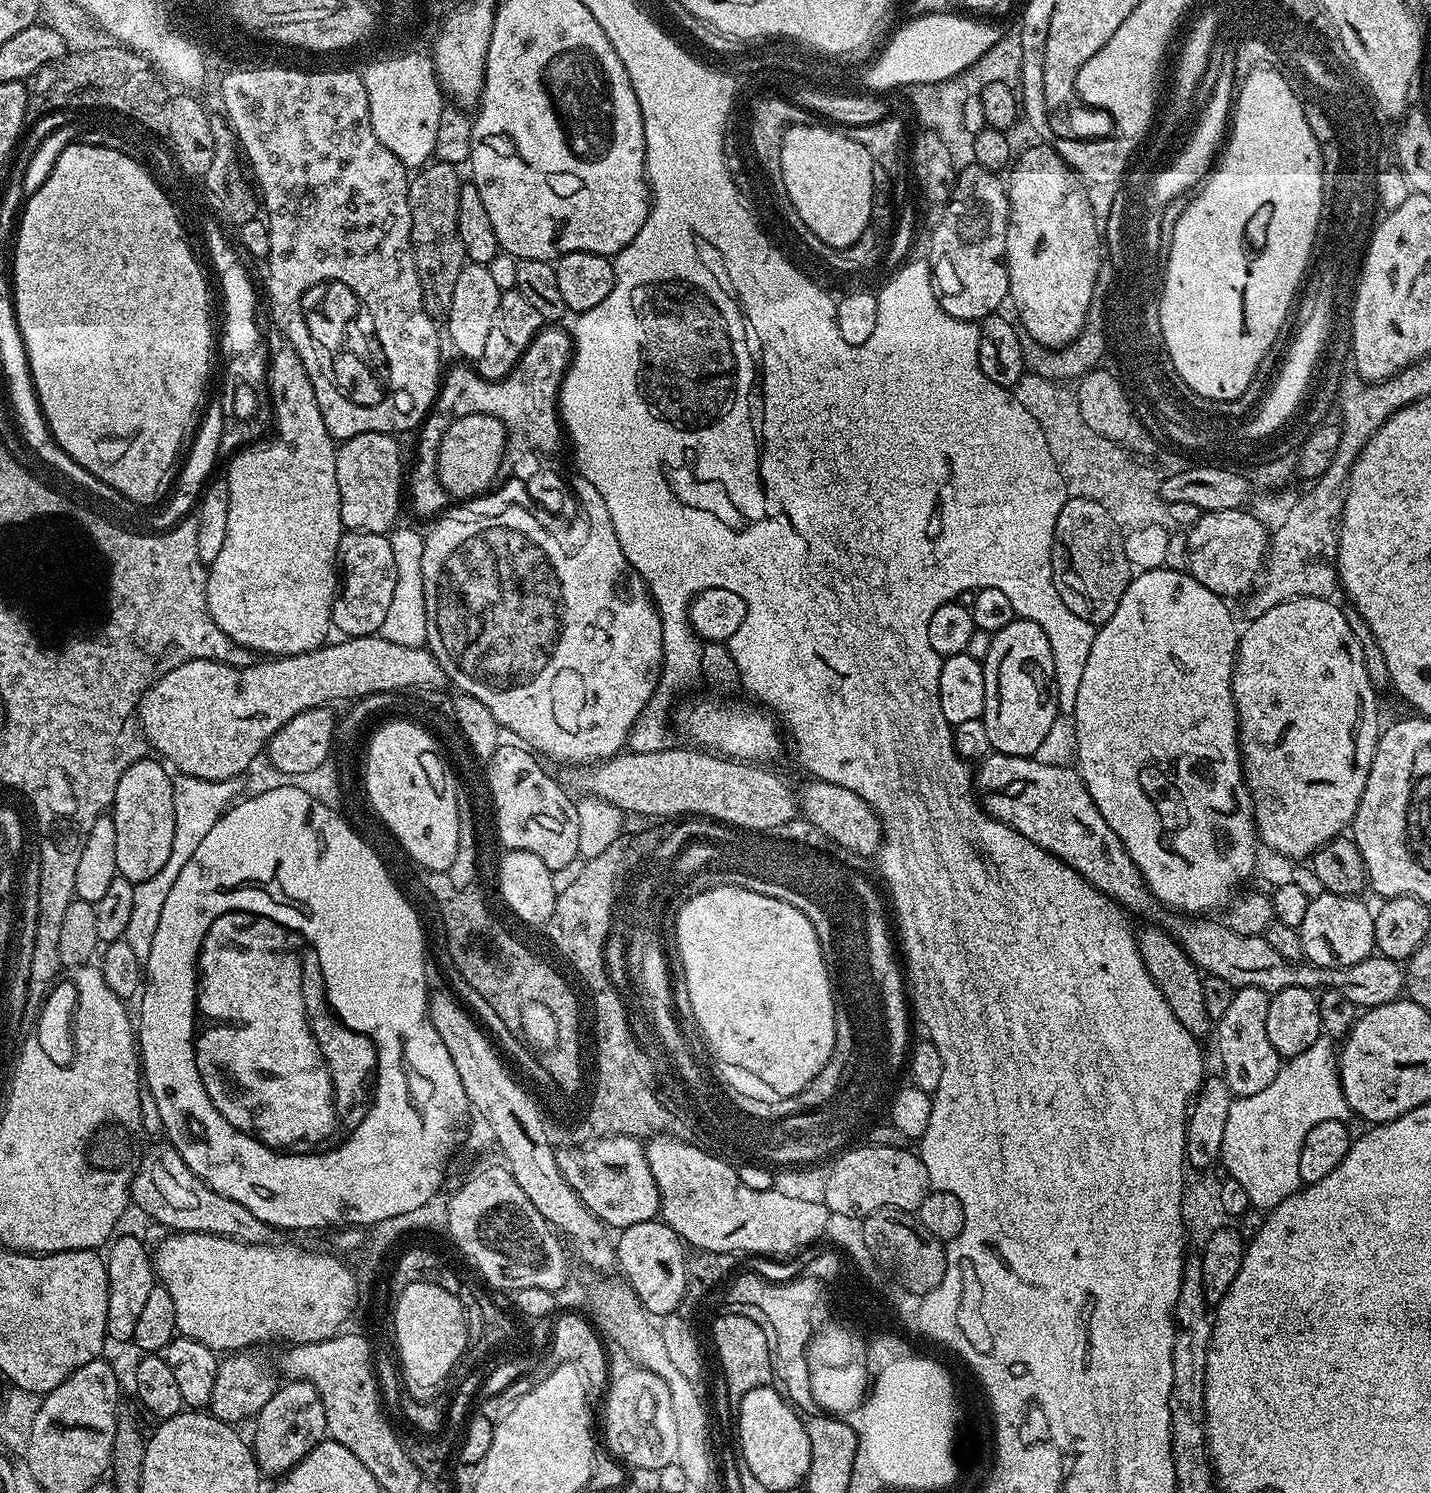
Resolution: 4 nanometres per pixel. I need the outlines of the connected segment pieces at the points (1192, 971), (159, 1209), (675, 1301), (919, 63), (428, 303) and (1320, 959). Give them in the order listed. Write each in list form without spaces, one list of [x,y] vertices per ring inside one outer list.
[[[1163,927],[1144,928],[1138,932],[1140,957],[1154,982],[1162,990],[1170,1010],[1174,1010],[1174,1018],[1190,1030],[1190,1034],[1197,1038],[1211,1033],[1214,1021],[1206,1014],[1206,1002],[1202,999],[1202,986],[1204,985],[1202,973],[1192,960],[1185,954],[1184,949],[1177,943],[1172,934]]]
[[[167,1142],[154,1145],[152,1153],[141,1164],[139,1161],[132,1177],[130,1200],[150,1219],[168,1228],[164,1230],[173,1233],[209,1232],[215,1236],[230,1236],[233,1240],[241,1240],[243,1244],[271,1244],[274,1240],[271,1224],[250,1214],[242,1202],[219,1196],[205,1180],[192,1173],[190,1166],[186,1166],[184,1159]]]
[[[657,1218],[638,1222],[623,1229],[617,1236],[620,1237],[614,1240],[616,1264],[624,1271],[623,1279],[644,1311],[652,1318],[675,1313],[680,1308],[679,1304],[685,1303],[688,1291],[686,1245],[680,1235],[663,1219]]]
[[[956,12],[923,13],[920,17],[899,25],[898,38],[894,42],[887,42],[879,53],[879,60],[870,67],[861,77],[861,85],[865,85],[872,92],[888,92],[890,88],[902,86],[902,88],[916,87],[920,84],[934,84],[938,81],[946,81],[958,75],[967,67],[974,64],[984,53],[990,51],[998,41],[1004,37],[1006,30],[998,24],[980,22],[973,18]]]
[[[429,163],[408,181],[408,201],[412,219],[412,253],[422,286],[422,306],[437,322],[447,321],[454,298],[458,274],[462,274],[466,257],[458,234],[458,194],[462,177],[450,164]]]
[[[1325,891],[1318,898],[1309,900],[1306,918],[1302,918],[1302,926],[1298,930],[1307,963],[1315,964],[1318,968],[1345,968],[1373,955],[1376,918],[1373,909],[1368,909],[1362,901],[1355,896],[1339,896]]]

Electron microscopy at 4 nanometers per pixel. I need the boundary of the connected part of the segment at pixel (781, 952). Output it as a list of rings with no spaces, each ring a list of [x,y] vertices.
[[[733,885],[708,889],[685,899],[680,906],[680,913],[676,916],[676,948],[680,951],[680,964],[684,967],[684,988],[688,991],[688,1004],[692,1007],[691,1019],[698,1026],[702,1026],[703,1031],[708,1032],[709,1038],[720,1044],[725,1058],[750,1066],[752,1072],[760,1072],[760,1076],[764,1076],[768,1084],[776,1087],[776,1096],[780,1092],[784,1093],[786,1098],[797,1096],[819,1074],[822,1066],[826,1066],[836,1045],[837,1001],[834,999],[834,980],[824,963],[823,950],[820,949],[818,934],[814,934],[811,920],[794,906],[778,902],[778,898],[766,898],[758,891],[751,892],[748,889],[735,888]]]

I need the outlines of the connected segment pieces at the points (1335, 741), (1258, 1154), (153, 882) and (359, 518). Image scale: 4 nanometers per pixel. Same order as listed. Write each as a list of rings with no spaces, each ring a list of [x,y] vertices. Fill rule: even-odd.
[[[1300,596],[1297,600],[1287,600],[1278,606],[1274,606],[1270,610],[1266,610],[1266,614],[1262,614],[1256,620],[1251,621],[1247,626],[1248,629],[1243,629],[1242,635],[1239,637],[1236,646],[1236,665],[1232,671],[1232,697],[1236,703],[1236,722],[1238,725],[1238,735],[1240,737],[1240,759],[1244,766],[1244,782],[1248,785],[1248,792],[1252,796],[1252,816],[1256,819],[1256,835],[1259,843],[1264,844],[1270,851],[1274,852],[1277,857],[1286,856],[1293,862],[1300,862],[1303,858],[1311,858],[1322,845],[1330,842],[1335,836],[1341,835],[1351,825],[1353,818],[1356,816],[1356,811],[1360,805],[1362,798],[1362,790],[1366,790],[1366,778],[1370,774],[1370,766],[1372,759],[1376,753],[1376,744],[1380,740],[1380,733],[1382,731],[1382,724],[1379,724],[1380,712],[1376,709],[1376,700],[1378,700],[1378,693],[1370,686],[1370,678],[1366,678],[1366,666],[1362,666],[1362,646],[1358,646],[1358,638],[1354,638],[1354,630],[1350,630],[1350,622],[1346,622],[1344,617],[1344,608],[1341,605],[1331,604],[1331,599],[1325,598],[1319,600],[1313,596]]]
[[[1321,1038],[1314,1046],[1302,1050],[1302,1054],[1287,1057],[1278,1070],[1278,1078],[1270,1082],[1272,1092],[1262,1090],[1264,1096],[1260,1100],[1251,1100],[1249,1096],[1239,1097],[1240,1108],[1232,1112],[1232,1156],[1236,1158],[1236,1168],[1229,1168],[1229,1177],[1242,1182],[1242,1187],[1248,1195],[1251,1207],[1261,1210],[1271,1210],[1281,1204],[1287,1196],[1292,1196],[1301,1187],[1298,1174],[1298,1154],[1302,1150],[1302,1142],[1318,1122],[1331,1120],[1347,1121],[1350,1109],[1344,1091],[1340,1089],[1340,1074],[1338,1071],[1338,1056],[1332,1052],[1333,1041]]]
[[[177,775],[172,781],[172,801],[174,802],[174,842],[170,846],[170,858],[166,858],[166,866],[158,870],[150,878],[139,881],[134,887],[134,904],[130,906],[130,922],[126,925],[123,939],[134,950],[135,957],[147,961],[150,946],[154,946],[154,930],[158,930],[158,918],[162,918],[162,906],[166,902],[166,894],[170,894],[170,886],[178,879],[182,866],[190,862],[190,854],[198,850],[202,838],[210,834],[214,822],[218,822],[225,808],[237,799],[236,791],[241,791],[242,784],[235,780],[203,780],[193,776]]]
[[[367,432],[343,441],[336,450],[336,473],[340,517],[345,529],[354,532],[391,533],[394,528],[392,523],[400,512],[400,504],[402,508],[402,477],[405,472],[395,435]]]

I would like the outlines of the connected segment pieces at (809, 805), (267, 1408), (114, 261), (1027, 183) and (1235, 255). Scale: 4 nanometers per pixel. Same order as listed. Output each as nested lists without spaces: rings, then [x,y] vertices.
[[[815,778],[805,779],[805,784],[798,788],[798,808],[803,819],[812,824],[833,845],[845,848],[848,852],[872,852],[879,849],[882,839],[880,817],[854,790],[838,786]]]
[[[294,1380],[285,1385],[285,1388],[284,1385],[277,1387],[270,1400],[254,1417],[254,1423],[256,1423],[254,1455],[256,1465],[264,1474],[268,1472],[288,1473],[309,1450],[315,1448],[326,1436],[324,1403],[318,1390],[314,1390],[314,1386],[307,1380]]]
[[[73,142],[66,150],[62,150],[58,162],[54,162],[50,178],[42,182],[33,196],[27,197],[18,220],[18,231],[14,236],[14,303],[17,325],[24,339],[32,383],[36,385],[36,396],[40,399],[40,408],[52,431],[52,439],[87,472],[94,473],[103,484],[120,493],[125,501],[133,500],[136,504],[148,504],[159,494],[176,455],[181,455],[180,443],[184,440],[184,431],[204,396],[208,371],[212,368],[214,332],[212,336],[212,320],[208,317],[208,284],[204,281],[204,272],[200,269],[199,262],[193,257],[193,245],[189,244],[184,248],[185,244],[180,244],[186,228],[180,225],[176,211],[177,205],[169,199],[168,192],[160,187],[156,177],[143,163],[118,150]]]
[[[1029,146],[1020,156],[1015,157],[1006,176],[1006,187],[1008,189],[1008,229],[1006,230],[1006,254],[1004,258],[1008,262],[1008,295],[1018,306],[1019,327],[1027,330],[1035,342],[1040,342],[1044,347],[1065,348],[1072,340],[1079,338],[1080,331],[1083,330],[1084,319],[1090,308],[1091,295],[1094,294],[1095,290],[1095,279],[1099,277],[1098,270],[1102,267],[1102,260],[1100,260],[1100,252],[1102,256],[1102,229],[1094,224],[1094,214],[1090,202],[1087,201],[1085,185],[1080,177],[1069,168],[1068,163],[1059,156],[1055,147]]]
[[[1255,72],[1252,80],[1246,81],[1244,96],[1234,96],[1234,111],[1230,116],[1230,131],[1222,148],[1218,163],[1209,171],[1196,197],[1185,206],[1172,228],[1172,241],[1166,244],[1168,269],[1162,272],[1160,289],[1160,320],[1162,338],[1169,358],[1177,368],[1183,382],[1206,399],[1229,402],[1236,400],[1252,384],[1260,363],[1268,356],[1268,351],[1276,344],[1284,323],[1288,320],[1288,311],[1292,308],[1292,299],[1296,296],[1296,287],[1304,276],[1308,264],[1304,260],[1314,256],[1314,229],[1319,224],[1320,205],[1323,202],[1323,162],[1318,141],[1315,140],[1310,126],[1300,116],[1299,106],[1292,101],[1283,81],[1272,72]]]

